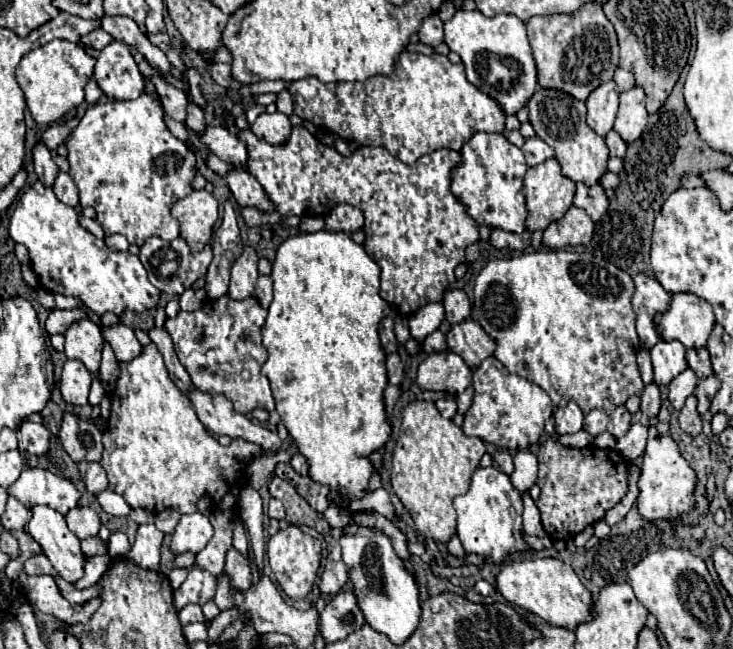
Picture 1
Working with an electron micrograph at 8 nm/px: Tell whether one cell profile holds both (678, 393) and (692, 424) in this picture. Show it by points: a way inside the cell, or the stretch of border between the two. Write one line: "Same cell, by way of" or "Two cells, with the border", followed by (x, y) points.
Two cells, with the border (679, 412), (684, 408), (686, 399), (690, 395), (694, 394)

